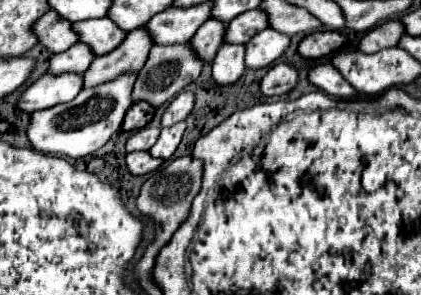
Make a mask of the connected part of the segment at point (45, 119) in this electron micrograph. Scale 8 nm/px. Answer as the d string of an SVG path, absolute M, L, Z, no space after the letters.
M123 74L95 88L83 88L71 102L37 110L29 118L27 138L39 152L49 152L67 158L83 158L99 150L111 134L119 132L123 116L131 106L131 88L135 74Z

